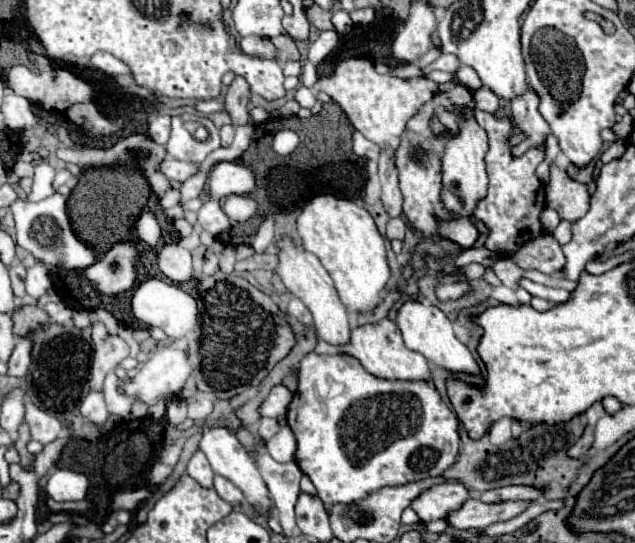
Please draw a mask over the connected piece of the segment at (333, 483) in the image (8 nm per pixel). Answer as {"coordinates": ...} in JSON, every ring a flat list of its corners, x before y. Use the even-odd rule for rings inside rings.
{"coordinates":[[316,352,302,358,298,376,298,390,288,406,286,422,298,442,296,462,300,470,310,476,326,506,332,502,354,502,382,486,398,486,440,476,456,462,460,450,458,420,430,382,376,378,348,354,322,356]]}

